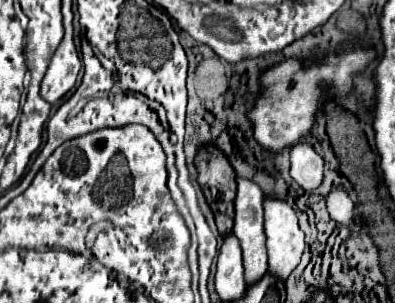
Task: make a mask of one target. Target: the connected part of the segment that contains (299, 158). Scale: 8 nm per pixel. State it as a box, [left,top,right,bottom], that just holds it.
[290,142,324,190]

